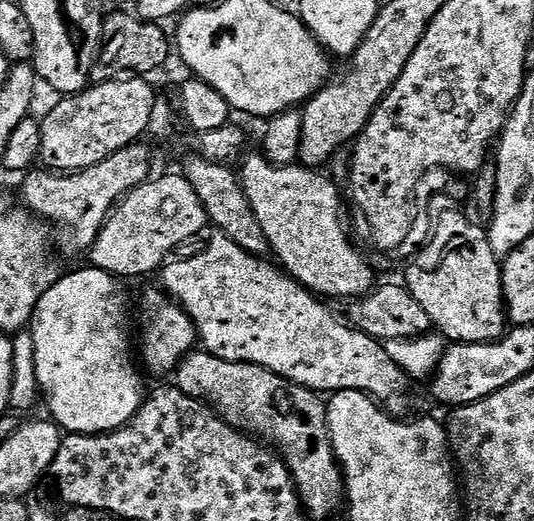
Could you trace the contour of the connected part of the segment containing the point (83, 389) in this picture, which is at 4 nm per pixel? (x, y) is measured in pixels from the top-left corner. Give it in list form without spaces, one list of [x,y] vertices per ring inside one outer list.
[[[86,268],[87,270],[75,270],[72,272],[72,274],[64,273],[54,284],[52,284],[51,287],[46,290],[46,292],[41,296],[41,300],[39,301],[39,306],[35,310],[35,316],[33,319],[34,326],[33,326],[33,337],[35,340],[35,371],[37,372],[37,376],[39,377],[39,389],[41,391],[42,397],[47,397],[47,406],[49,409],[51,409],[50,417],[54,419],[56,423],[64,431],[66,431],[67,434],[109,434],[113,430],[120,430],[122,426],[128,425],[130,423],[131,419],[135,417],[136,414],[139,413],[140,410],[143,409],[143,404],[145,401],[145,393],[143,394],[143,378],[141,375],[139,375],[140,367],[137,365],[135,367],[135,362],[133,359],[131,359],[131,346],[129,343],[127,343],[127,338],[125,335],[123,335],[123,330],[119,326],[123,326],[127,322],[127,290],[122,281],[120,279],[116,278],[114,274],[110,274],[109,272],[105,272],[104,270],[96,270],[94,268]]]

